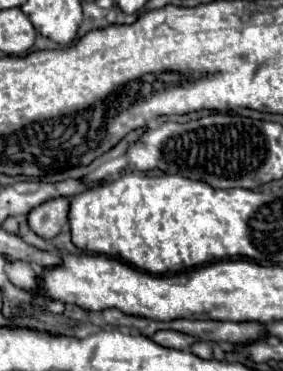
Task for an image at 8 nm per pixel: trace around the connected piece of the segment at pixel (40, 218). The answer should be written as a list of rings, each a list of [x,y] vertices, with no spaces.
[[[51,199],[47,201],[47,205],[39,205],[39,209],[31,209],[31,213],[27,213],[27,225],[35,235],[43,239],[53,239],[67,223],[67,211],[67,199]]]

